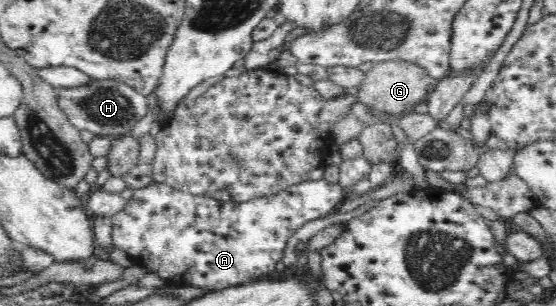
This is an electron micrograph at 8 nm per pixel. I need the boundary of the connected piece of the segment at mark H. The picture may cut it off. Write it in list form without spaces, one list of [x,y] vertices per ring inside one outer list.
[[[93,79],[80,88],[56,87],[58,107],[68,115],[68,121],[78,129],[89,130],[98,137],[130,136],[130,130],[148,112],[147,96],[115,79]]]

